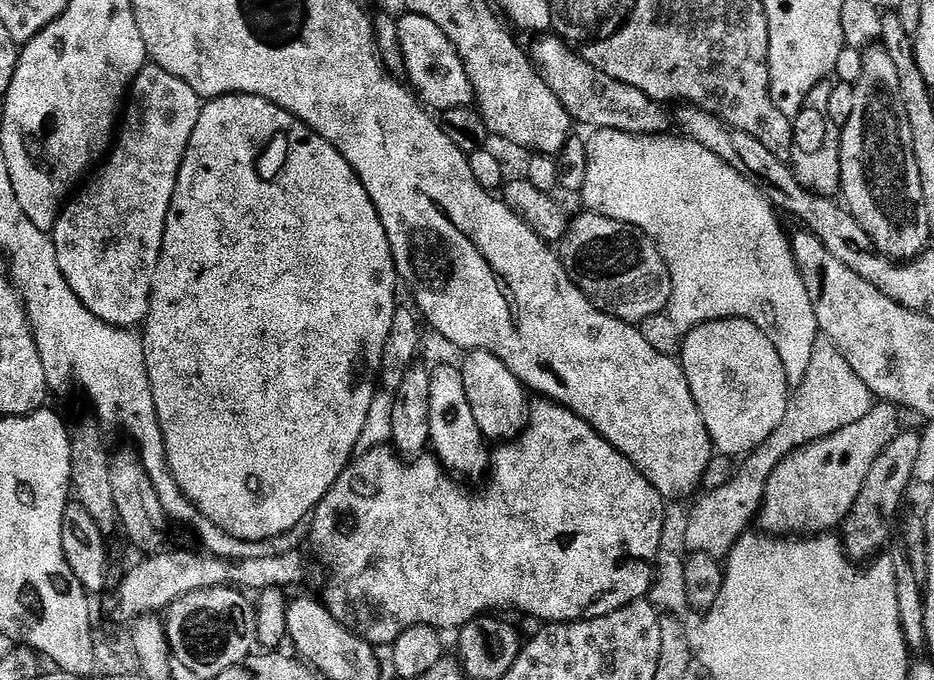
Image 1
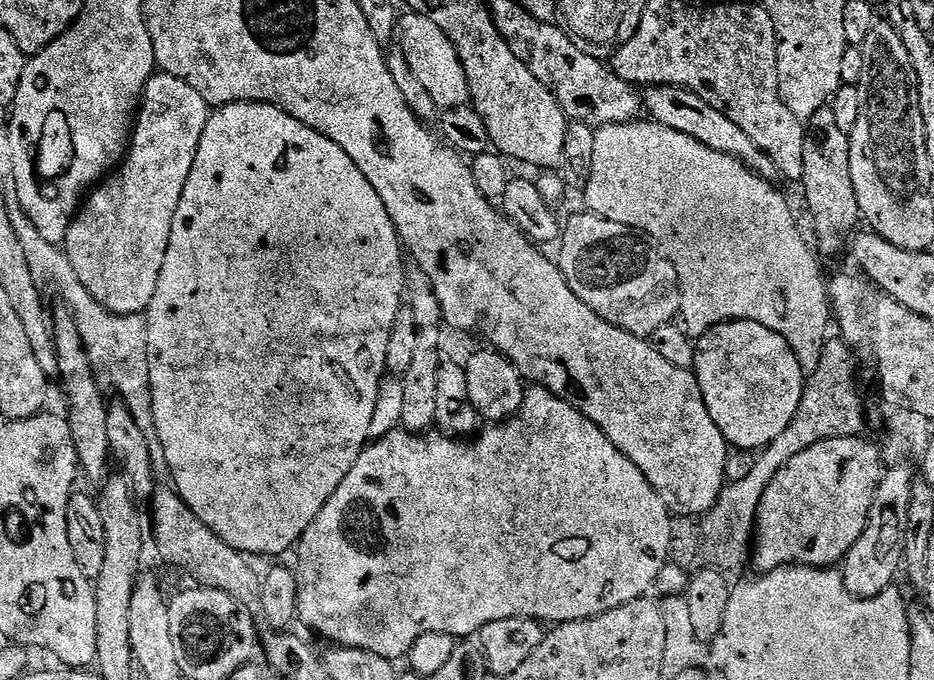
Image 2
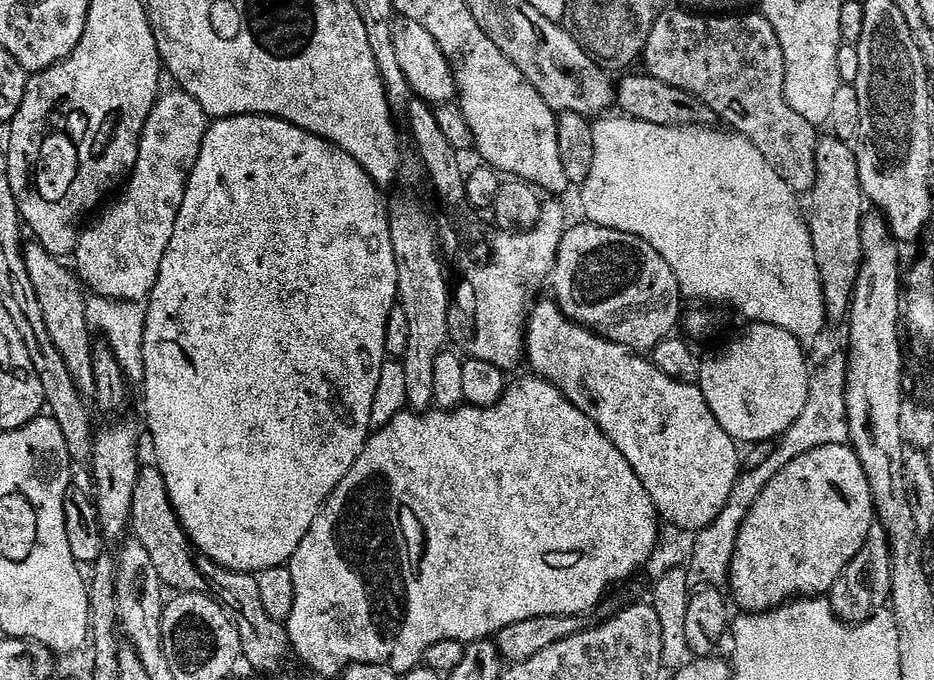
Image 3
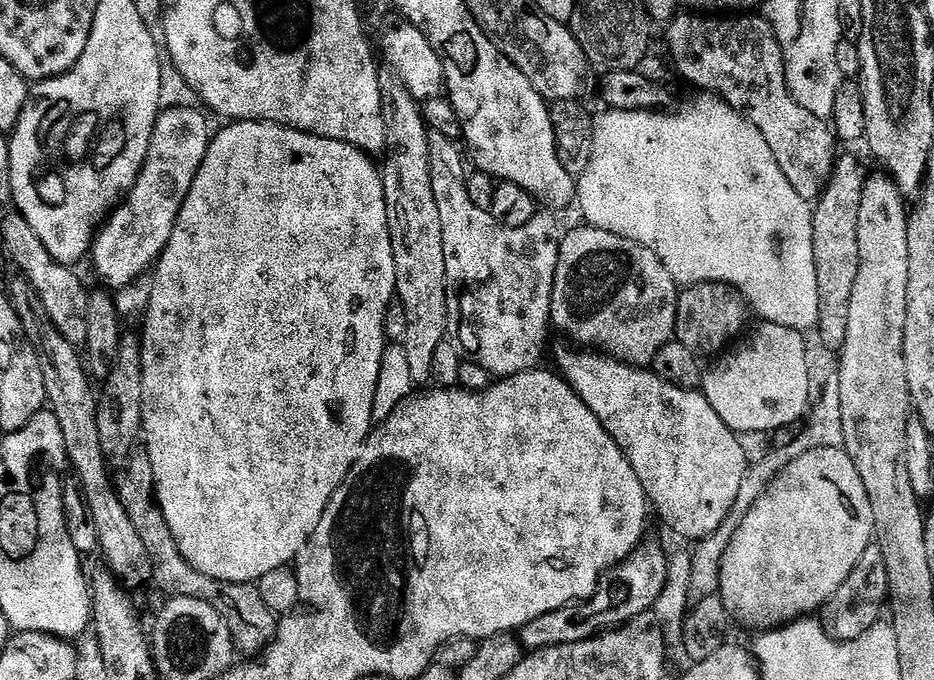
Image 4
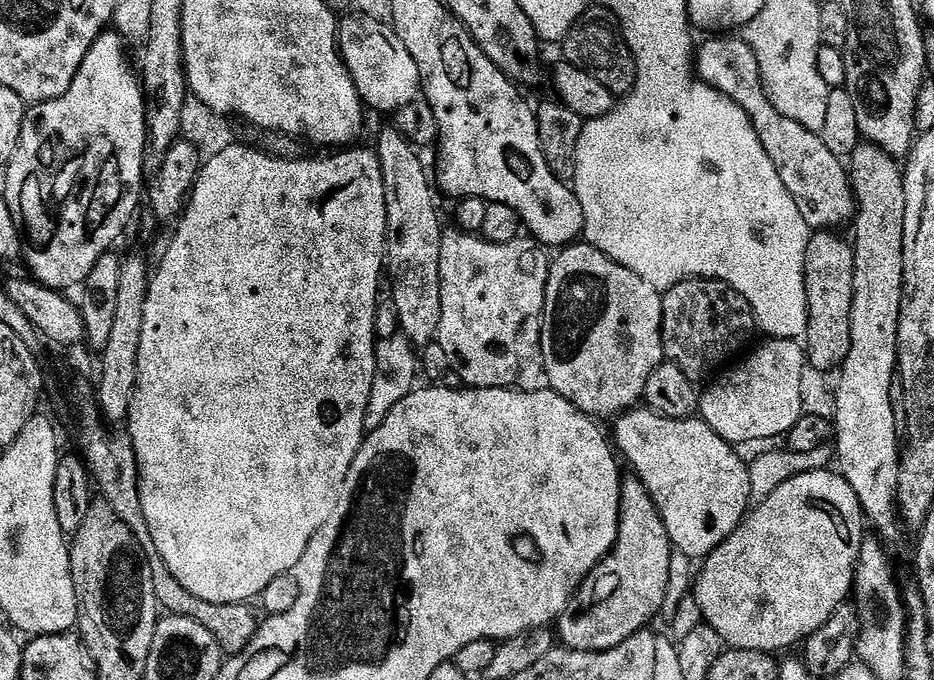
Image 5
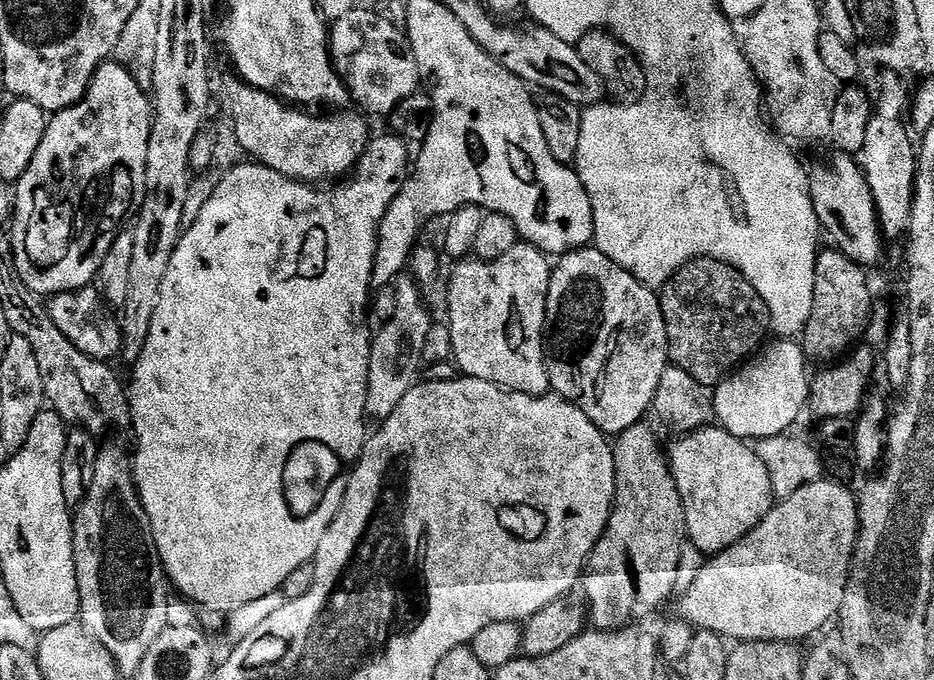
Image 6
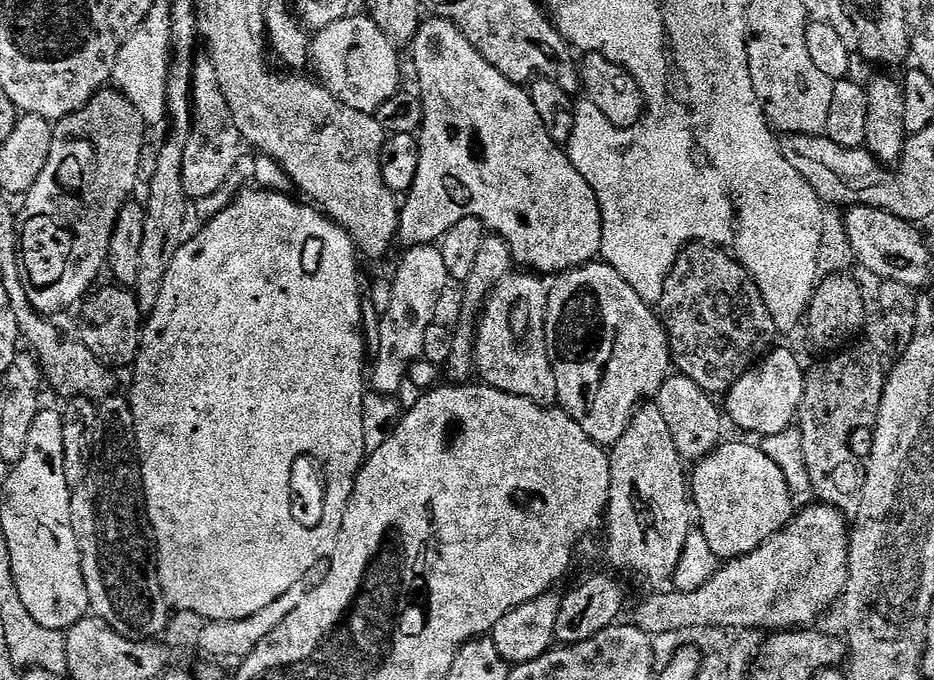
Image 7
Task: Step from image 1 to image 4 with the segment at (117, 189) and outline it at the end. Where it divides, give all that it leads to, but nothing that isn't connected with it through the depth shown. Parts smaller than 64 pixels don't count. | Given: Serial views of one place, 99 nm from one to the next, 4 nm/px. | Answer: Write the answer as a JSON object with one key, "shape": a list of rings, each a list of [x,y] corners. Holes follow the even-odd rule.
{"shape":[[[165,107],[156,118],[154,134],[150,138],[150,150],[146,154],[146,162],[142,166],[140,176],[131,192],[123,202],[104,221],[92,245],[90,261],[96,267],[96,272],[105,280],[107,287],[112,290],[127,288],[135,284],[145,275],[144,271],[151,269],[164,252],[164,247],[170,242],[170,234],[176,225],[178,214],[190,194],[190,186],[202,166],[208,153],[210,131],[208,120],[196,108],[168,108]]]}

